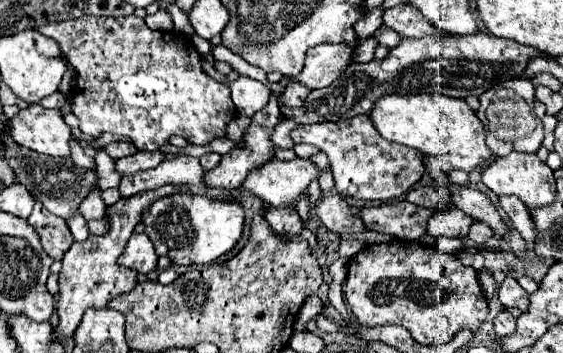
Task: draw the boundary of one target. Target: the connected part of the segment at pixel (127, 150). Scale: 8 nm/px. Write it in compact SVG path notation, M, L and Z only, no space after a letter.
M114 141L114 143L106 145L104 151L106 151L112 159L120 159L120 157L128 157L128 155L136 153L136 147L130 145L128 141Z

